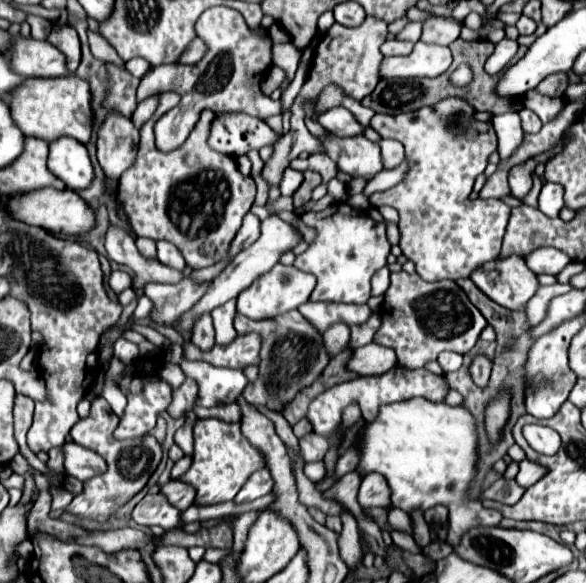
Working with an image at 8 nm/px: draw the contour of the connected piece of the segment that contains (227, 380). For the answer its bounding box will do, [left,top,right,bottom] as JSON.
[170,334,248,406]

